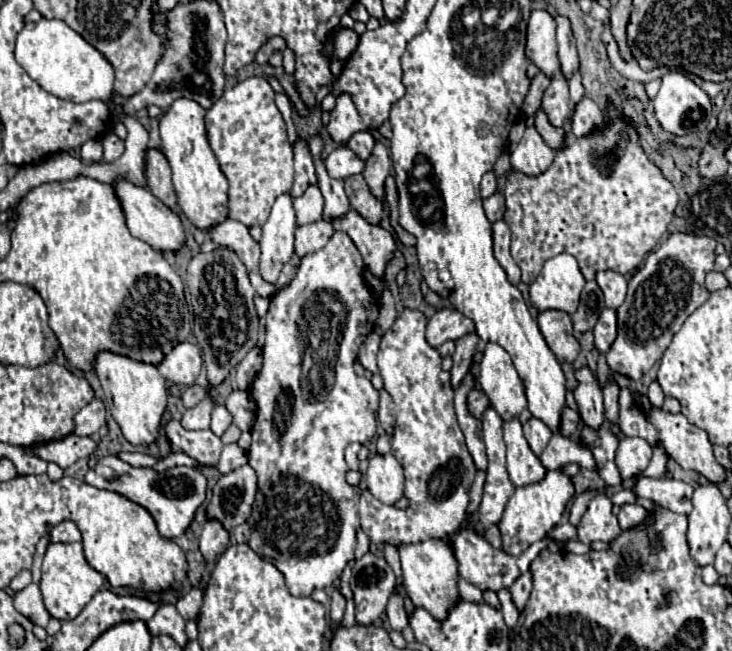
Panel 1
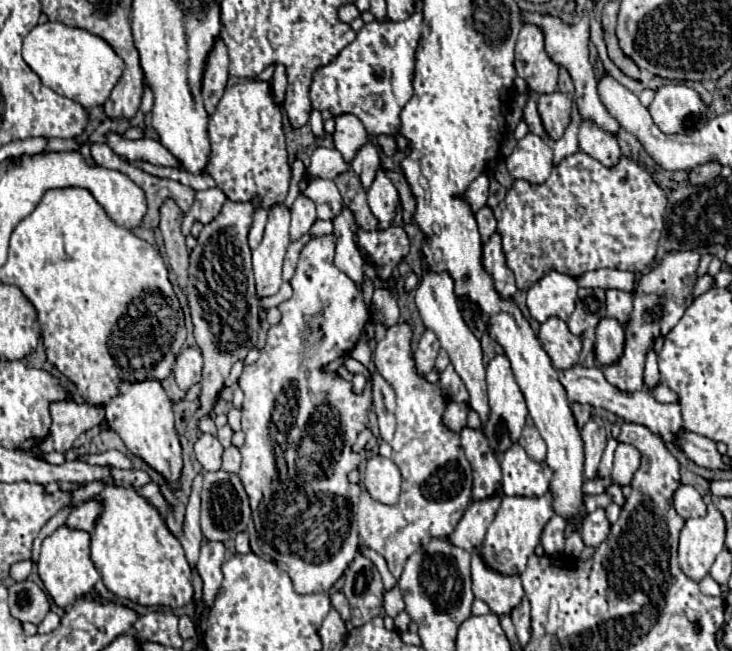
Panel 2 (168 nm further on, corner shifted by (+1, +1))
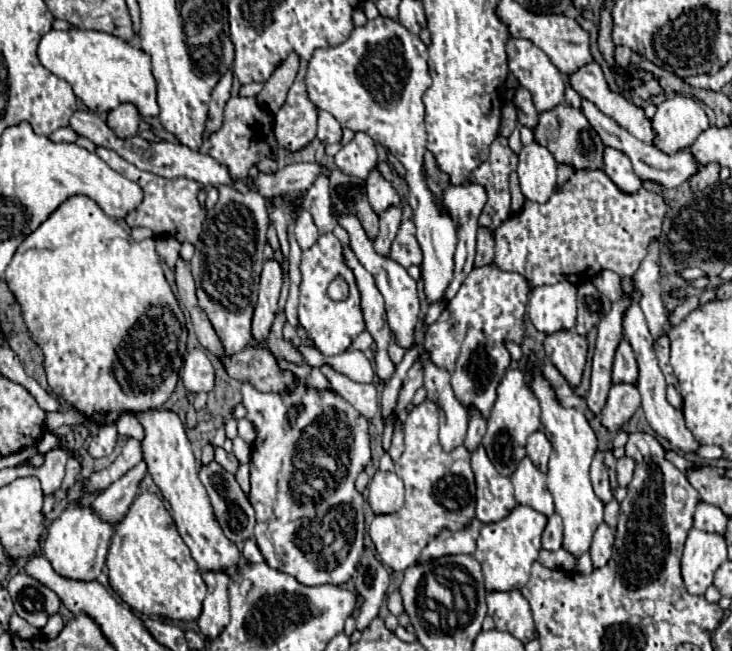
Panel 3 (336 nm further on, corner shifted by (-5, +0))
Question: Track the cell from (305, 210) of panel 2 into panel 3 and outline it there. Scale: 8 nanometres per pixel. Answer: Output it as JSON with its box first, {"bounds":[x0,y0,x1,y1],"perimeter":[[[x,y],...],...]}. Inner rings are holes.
{"bounds":[295,208,319,250],"perimeter":[[[301,208],[301,212],[299,212],[297,226],[295,226],[295,236],[297,236],[297,242],[299,242],[301,250],[311,248],[317,242],[317,238],[319,238],[317,226],[315,226],[309,210],[305,210],[305,208]]]}

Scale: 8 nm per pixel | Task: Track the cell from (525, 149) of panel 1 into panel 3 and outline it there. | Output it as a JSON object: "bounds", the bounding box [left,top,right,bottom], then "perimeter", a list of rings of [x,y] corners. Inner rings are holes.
{"bounds":[517,142,557,202],"perimeter":[[[537,142],[521,148],[517,174],[521,182],[521,192],[527,200],[533,202],[545,202],[557,186],[557,162],[553,154]]]}

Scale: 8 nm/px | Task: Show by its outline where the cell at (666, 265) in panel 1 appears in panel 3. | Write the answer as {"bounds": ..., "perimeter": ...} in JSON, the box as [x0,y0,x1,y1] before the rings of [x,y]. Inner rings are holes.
{"bounds":[603,382,641,430],"perimeter":[[[617,382],[609,390],[607,404],[603,408],[603,426],[609,430],[619,430],[633,416],[633,412],[641,406],[639,388],[635,384]]]}

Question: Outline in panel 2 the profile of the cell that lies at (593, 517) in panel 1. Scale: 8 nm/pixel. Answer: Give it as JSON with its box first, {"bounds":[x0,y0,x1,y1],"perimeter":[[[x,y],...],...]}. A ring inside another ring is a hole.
{"bounds":[583,509,609,547],"perimeter":[[[595,509],[583,521],[583,541],[589,547],[599,547],[609,535],[609,521],[605,509]]]}

